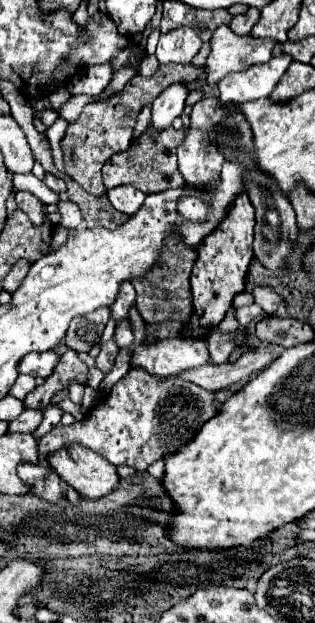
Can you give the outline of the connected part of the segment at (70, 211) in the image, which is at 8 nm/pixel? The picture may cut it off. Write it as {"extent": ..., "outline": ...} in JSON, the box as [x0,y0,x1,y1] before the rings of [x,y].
{"extent":[58,202,84,230],"outline":[[[60,202],[58,204],[58,212],[62,214],[62,220],[60,220],[62,228],[70,230],[70,228],[80,228],[84,224],[80,208],[74,202]]]}

